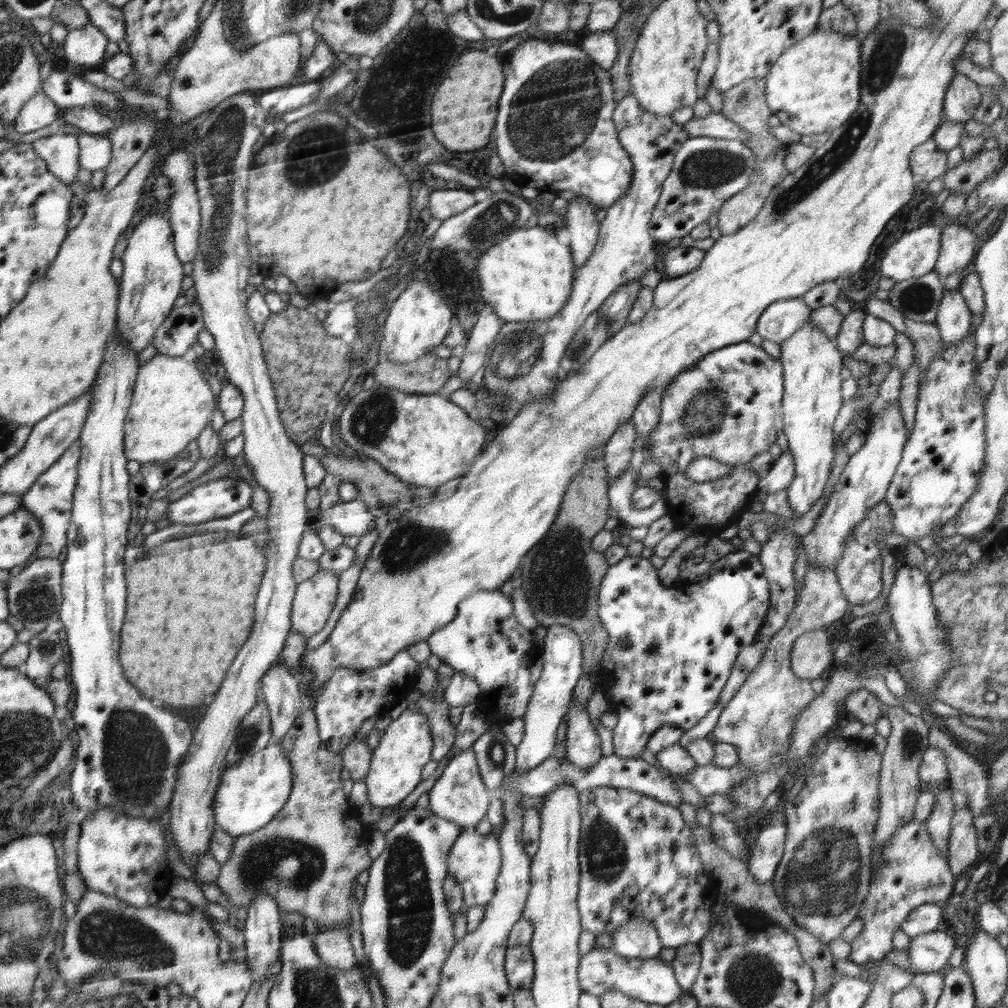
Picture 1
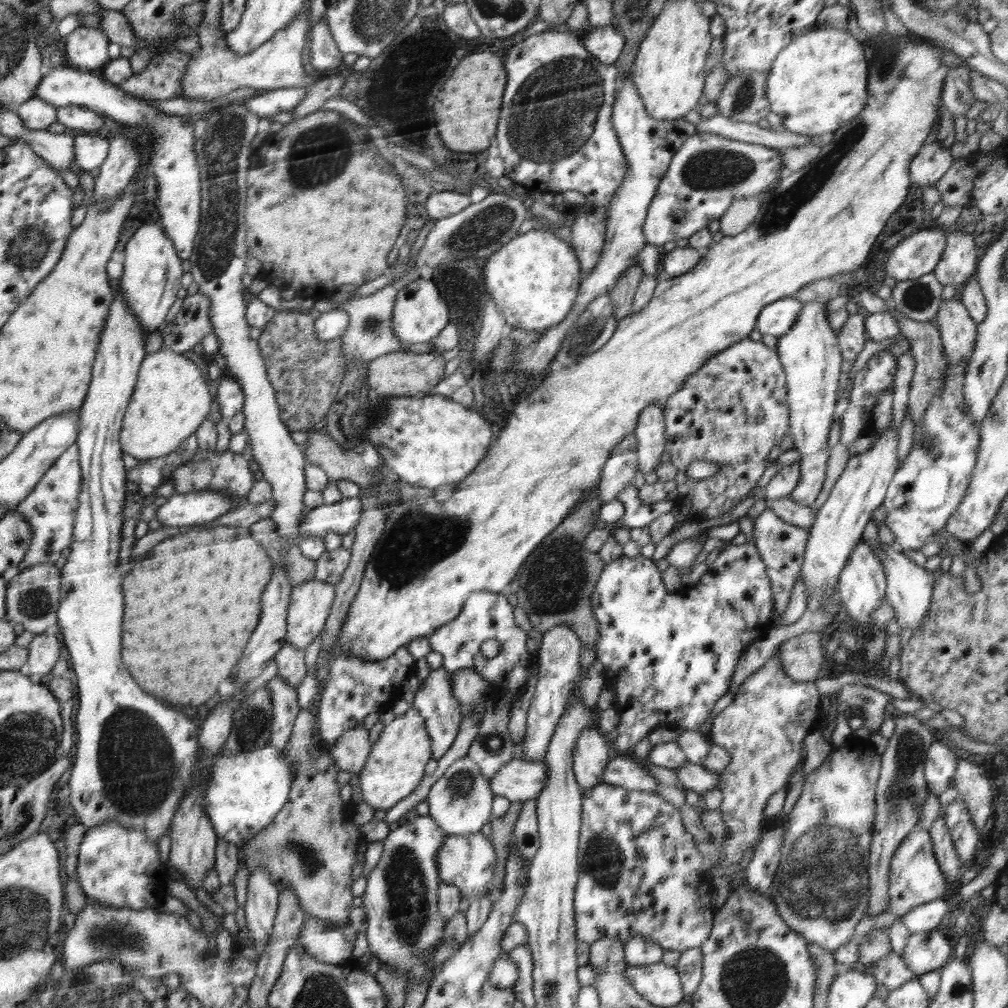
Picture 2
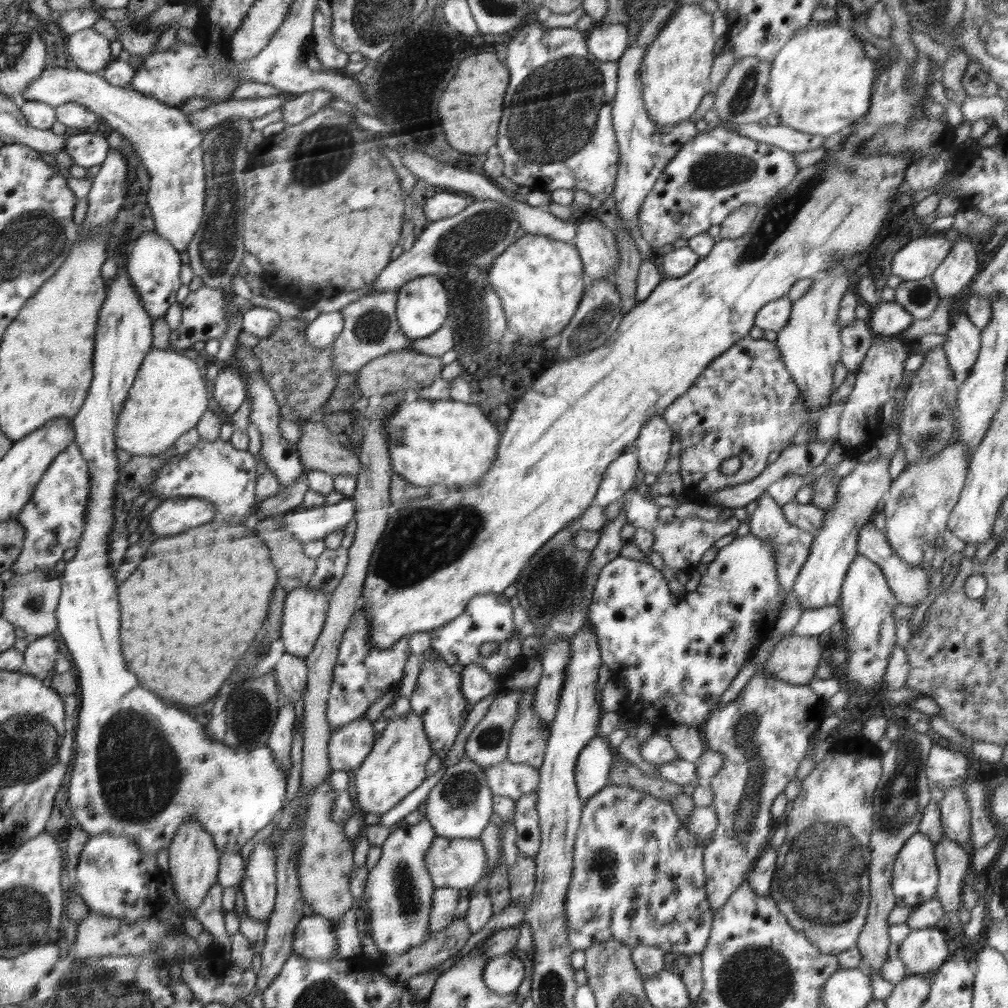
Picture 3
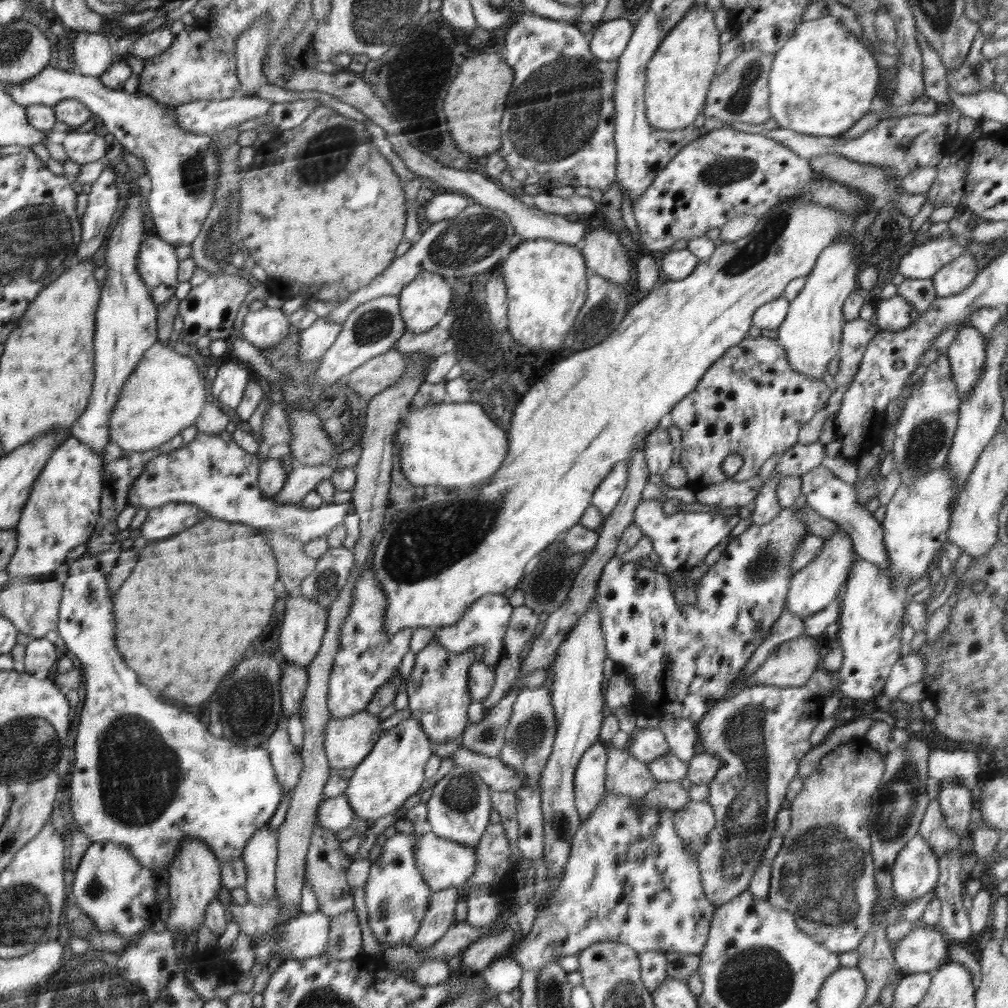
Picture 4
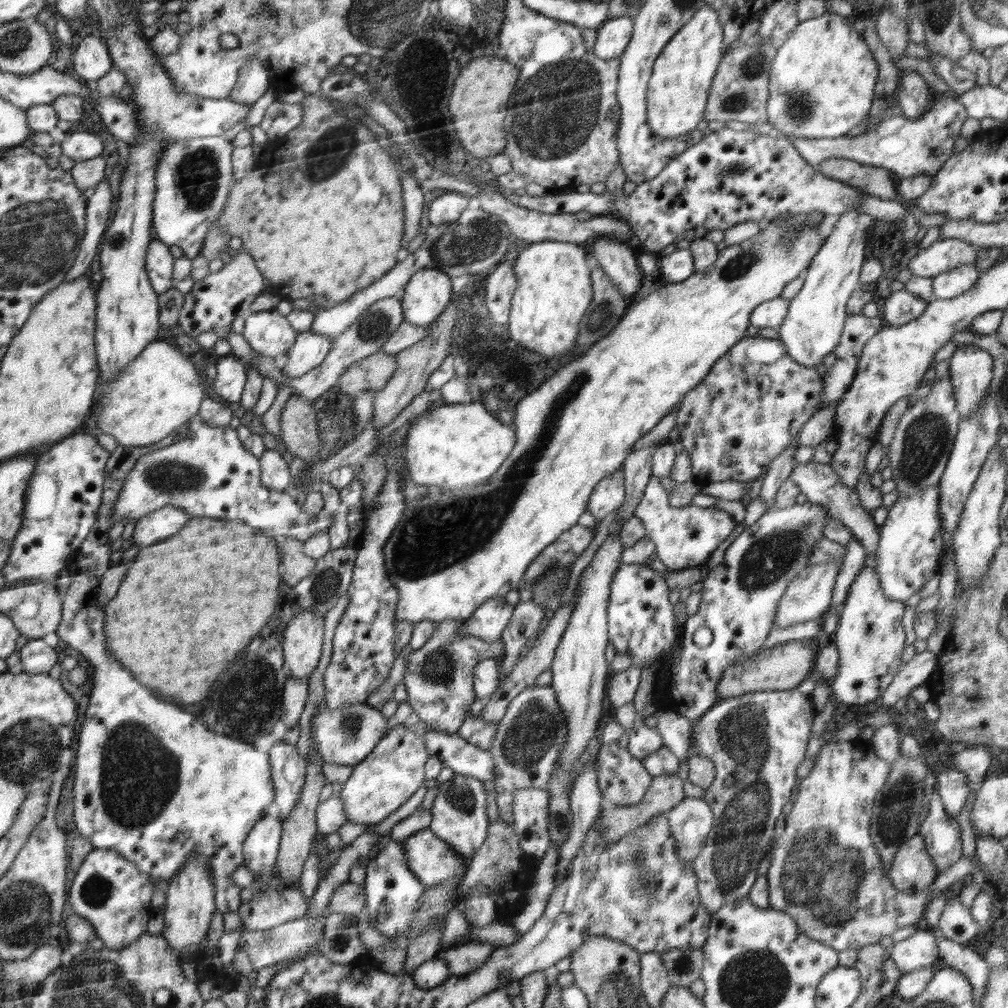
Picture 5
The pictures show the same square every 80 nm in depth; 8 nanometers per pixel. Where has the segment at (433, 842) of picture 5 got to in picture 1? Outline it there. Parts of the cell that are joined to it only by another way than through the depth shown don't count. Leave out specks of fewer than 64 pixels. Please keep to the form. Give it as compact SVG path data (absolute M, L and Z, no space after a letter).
M475 829L461 831L452 845L448 858L447 876L452 875L463 892L463 909L477 904L488 904L494 896L496 881L501 869L501 848L499 841L492 834L480 835Z

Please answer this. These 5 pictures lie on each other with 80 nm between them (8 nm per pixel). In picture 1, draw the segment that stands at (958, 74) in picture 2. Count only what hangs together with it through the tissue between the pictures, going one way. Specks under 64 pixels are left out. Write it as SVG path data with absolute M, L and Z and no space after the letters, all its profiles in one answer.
M955 73L944 96L944 119L966 123L980 104L978 85L966 75Z

